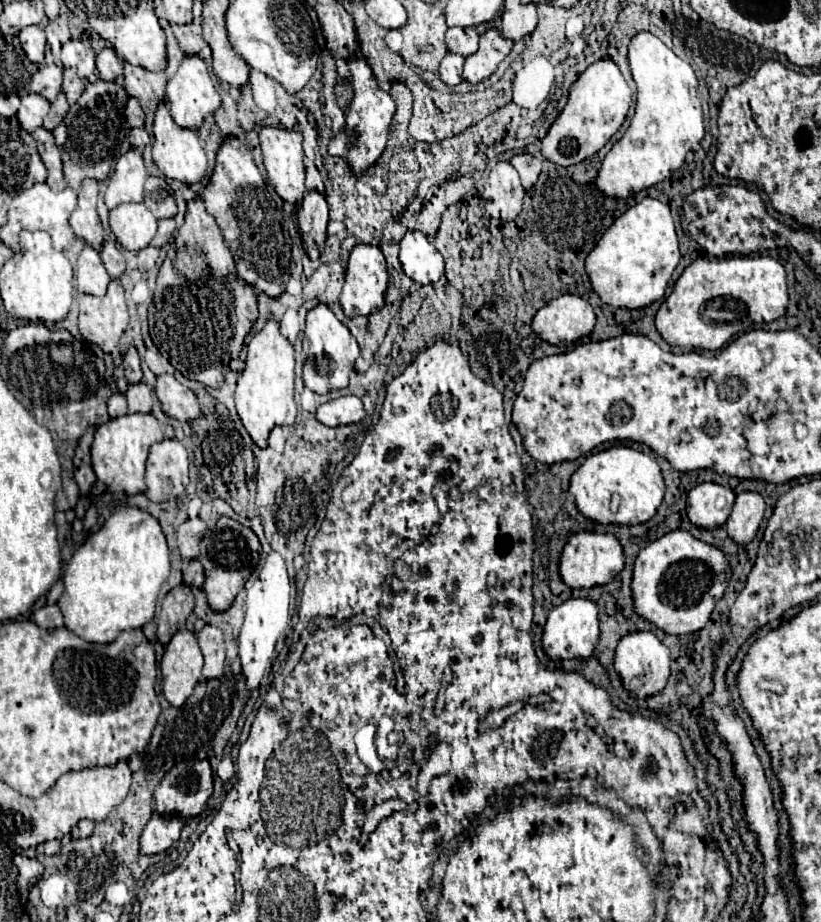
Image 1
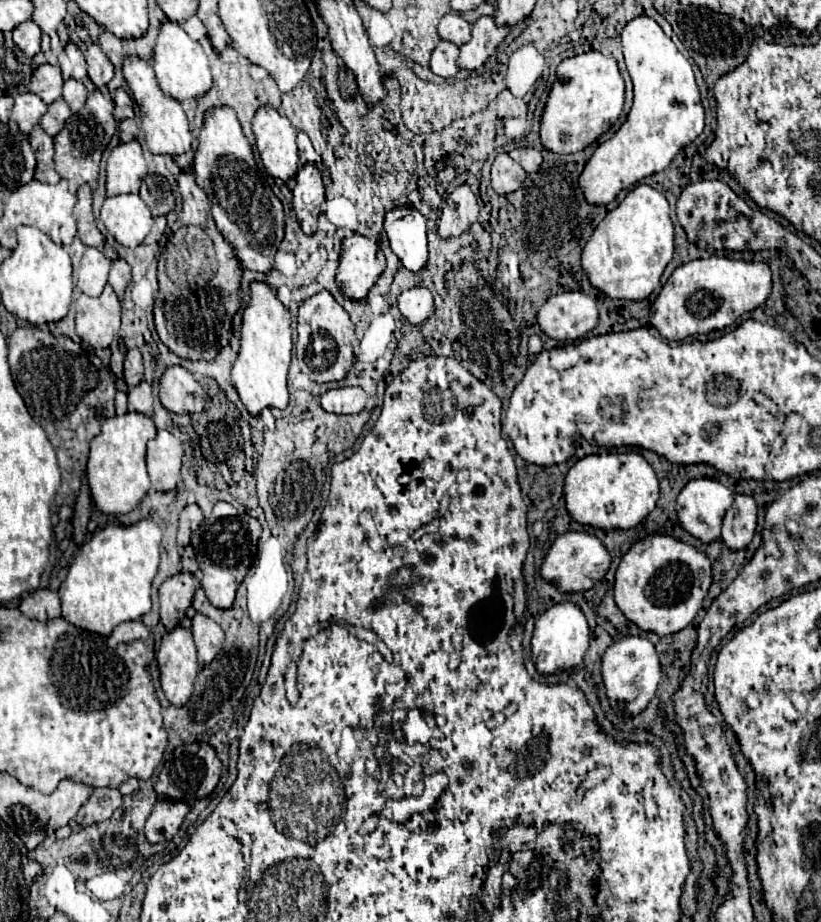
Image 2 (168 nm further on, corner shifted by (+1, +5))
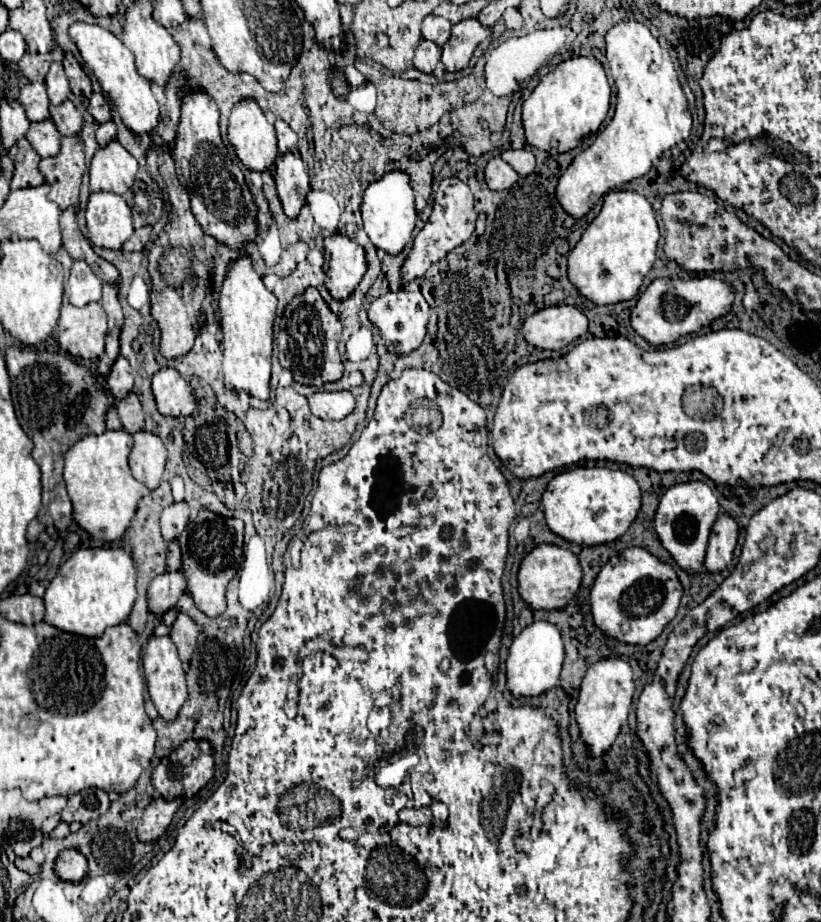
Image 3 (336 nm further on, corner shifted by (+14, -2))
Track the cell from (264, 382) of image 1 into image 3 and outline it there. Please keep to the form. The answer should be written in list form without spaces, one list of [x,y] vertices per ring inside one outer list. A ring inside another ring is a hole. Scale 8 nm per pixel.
[[[250,256],[236,258],[224,278],[220,290],[220,328],[226,382],[234,390],[246,390],[250,396],[268,400],[270,360],[272,360],[272,324],[276,316],[276,296],[262,284]]]

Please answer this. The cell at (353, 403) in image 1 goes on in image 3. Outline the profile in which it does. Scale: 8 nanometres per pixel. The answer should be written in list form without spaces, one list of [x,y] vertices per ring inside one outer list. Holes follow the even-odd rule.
[[[322,390],[322,392],[312,394],[308,402],[310,402],[312,414],[322,420],[342,420],[356,406],[356,400],[352,392],[348,390],[342,390],[342,392],[324,392]]]

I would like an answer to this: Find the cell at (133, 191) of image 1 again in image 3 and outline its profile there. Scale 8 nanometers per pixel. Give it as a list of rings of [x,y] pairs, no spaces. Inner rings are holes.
[[[118,142],[98,148],[90,164],[90,190],[124,194],[136,178],[136,158]]]

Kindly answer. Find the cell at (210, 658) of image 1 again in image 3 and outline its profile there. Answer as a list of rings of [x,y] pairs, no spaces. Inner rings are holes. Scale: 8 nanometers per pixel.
[[[178,614],[178,618],[176,618],[176,622],[170,626],[170,638],[172,638],[172,642],[176,644],[176,648],[178,648],[178,656],[180,656],[180,660],[184,662],[184,664],[188,664],[190,662],[190,656],[192,656],[192,652],[194,652],[194,648],[196,648],[196,640],[198,640],[198,626],[196,626],[196,622],[188,616],[188,614]]]

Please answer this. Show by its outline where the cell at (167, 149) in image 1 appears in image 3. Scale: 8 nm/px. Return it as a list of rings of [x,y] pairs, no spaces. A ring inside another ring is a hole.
[[[74,22],[68,28],[68,34],[72,38],[72,42],[78,46],[80,56],[84,60],[84,64],[88,66],[88,70],[98,78],[102,92],[106,92],[110,96],[110,100],[114,102],[122,122],[140,136],[150,136],[160,120],[160,110],[158,110],[158,102],[150,90],[148,80],[144,80],[138,72],[136,72],[136,64],[134,64],[134,56],[132,52],[124,46],[124,42],[114,36],[112,32],[96,26],[96,24],[86,24],[86,22]]]

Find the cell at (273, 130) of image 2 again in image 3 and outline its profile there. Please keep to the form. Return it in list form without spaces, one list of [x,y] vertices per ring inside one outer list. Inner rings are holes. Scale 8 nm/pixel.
[[[240,100],[230,114],[228,140],[234,146],[236,156],[250,170],[270,170],[276,162],[276,132],[266,120],[260,106],[252,100]]]

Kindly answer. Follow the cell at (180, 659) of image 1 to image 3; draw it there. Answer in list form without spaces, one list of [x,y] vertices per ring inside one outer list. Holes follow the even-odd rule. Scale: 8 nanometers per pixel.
[[[152,636],[150,642],[148,642],[148,648],[146,648],[146,654],[142,658],[142,664],[144,664],[144,676],[146,676],[146,684],[148,684],[148,694],[150,694],[150,700],[154,702],[154,706],[156,706],[158,714],[168,722],[176,720],[184,700],[188,698],[188,692],[186,692],[186,680],[184,680],[182,662],[178,658],[176,646],[172,644],[170,636],[162,636],[162,638]]]

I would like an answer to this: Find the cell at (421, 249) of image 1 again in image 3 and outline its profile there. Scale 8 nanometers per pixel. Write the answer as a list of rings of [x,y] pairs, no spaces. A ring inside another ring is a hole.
[[[392,170],[386,172],[380,180],[376,180],[374,184],[370,184],[364,190],[362,196],[362,222],[364,222],[364,230],[370,236],[372,244],[376,248],[386,250],[388,254],[398,254],[416,224],[416,210],[414,210],[414,192],[410,186],[410,176],[404,170]]]

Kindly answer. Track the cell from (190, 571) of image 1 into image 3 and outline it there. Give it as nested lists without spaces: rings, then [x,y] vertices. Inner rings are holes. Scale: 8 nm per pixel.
[[[178,540],[168,542],[168,558],[166,558],[168,570],[178,570],[181,567],[181,552]]]

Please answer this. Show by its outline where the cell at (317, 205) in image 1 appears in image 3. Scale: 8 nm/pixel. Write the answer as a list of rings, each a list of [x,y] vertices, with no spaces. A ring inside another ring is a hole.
[[[286,152],[276,158],[274,180],[286,216],[296,218],[306,204],[306,194],[310,190],[308,170],[298,152]]]

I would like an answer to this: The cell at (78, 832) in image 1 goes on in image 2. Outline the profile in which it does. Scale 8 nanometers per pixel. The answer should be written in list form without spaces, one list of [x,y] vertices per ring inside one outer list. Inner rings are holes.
[[[97,789],[89,797],[89,801],[79,809],[75,815],[75,823],[81,827],[105,821],[111,817],[111,813],[121,805],[121,793],[119,789]]]

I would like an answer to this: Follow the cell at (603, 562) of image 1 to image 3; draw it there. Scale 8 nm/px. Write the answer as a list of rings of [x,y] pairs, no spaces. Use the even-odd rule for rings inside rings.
[[[540,544],[520,564],[518,570],[518,592],[532,610],[558,610],[564,608],[578,592],[582,582],[582,568],[578,558],[560,546]]]

